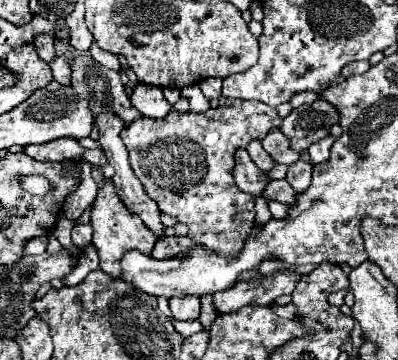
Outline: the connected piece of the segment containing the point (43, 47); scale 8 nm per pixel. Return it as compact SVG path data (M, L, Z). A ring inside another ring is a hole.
M50 33L38 34L33 40L33 43L37 48L39 57L46 63L50 63L56 57L54 40L55 36Z

